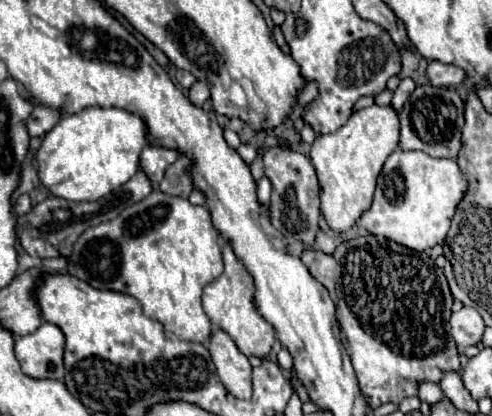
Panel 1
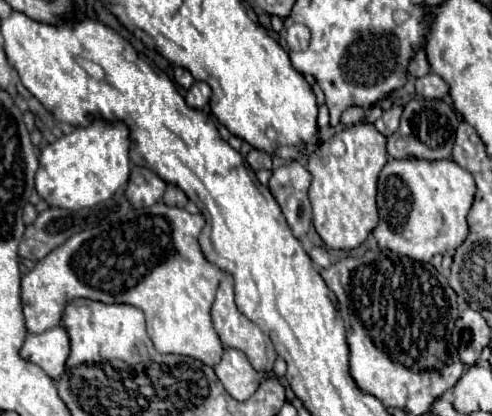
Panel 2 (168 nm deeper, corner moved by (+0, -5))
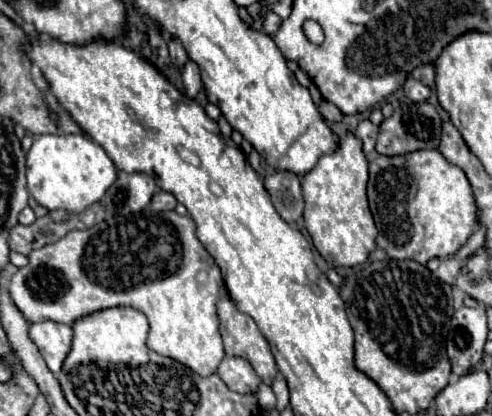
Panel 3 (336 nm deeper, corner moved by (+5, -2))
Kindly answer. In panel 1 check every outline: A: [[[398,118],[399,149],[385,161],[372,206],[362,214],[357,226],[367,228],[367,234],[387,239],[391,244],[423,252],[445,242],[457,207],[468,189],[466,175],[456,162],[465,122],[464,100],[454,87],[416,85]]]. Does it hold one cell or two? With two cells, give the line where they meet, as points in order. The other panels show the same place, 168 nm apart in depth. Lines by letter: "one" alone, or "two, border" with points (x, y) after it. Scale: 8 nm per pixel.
A: two, border (399, 149), (420, 150), (435, 157), (455, 159)

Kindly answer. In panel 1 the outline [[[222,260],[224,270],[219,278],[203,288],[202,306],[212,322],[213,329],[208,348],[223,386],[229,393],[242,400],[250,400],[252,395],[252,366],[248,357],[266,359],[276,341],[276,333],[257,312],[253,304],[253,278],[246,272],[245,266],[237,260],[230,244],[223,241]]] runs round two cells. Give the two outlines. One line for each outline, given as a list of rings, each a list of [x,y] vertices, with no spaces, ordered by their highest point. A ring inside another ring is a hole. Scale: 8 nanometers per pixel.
[[[223,241],[222,245],[222,260],[224,270],[221,276],[203,288],[203,310],[213,327],[220,328],[226,335],[231,336],[231,340],[245,356],[266,359],[276,341],[276,333],[273,326],[255,309],[253,278],[246,272],[245,266],[237,260],[233,249],[226,241]]]
[[[213,327],[211,338],[206,345],[223,386],[229,393],[242,400],[250,400],[252,395],[252,366],[231,336]]]

